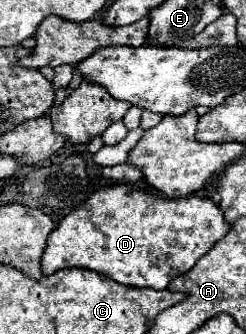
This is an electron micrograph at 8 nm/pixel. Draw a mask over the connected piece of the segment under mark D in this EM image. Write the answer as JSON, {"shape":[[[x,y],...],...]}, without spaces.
{"shape":[[[110,184],[88,198],[80,208],[72,210],[48,236],[48,244],[42,256],[42,272],[52,274],[62,268],[88,268],[110,276],[112,280],[136,286],[164,290],[176,276],[188,272],[220,238],[230,230],[224,212],[206,196],[186,196],[186,198],[166,198],[158,196],[132,184]]]}

